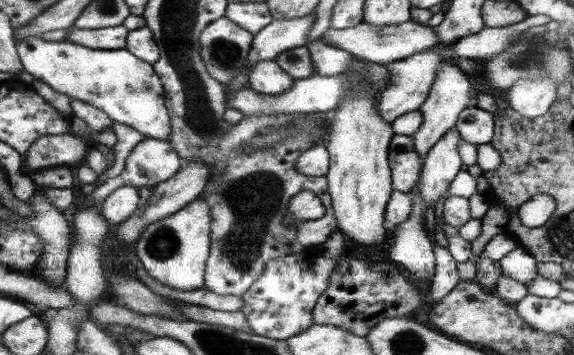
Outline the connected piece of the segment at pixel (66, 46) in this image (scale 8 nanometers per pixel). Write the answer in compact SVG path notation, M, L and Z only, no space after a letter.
M40 36L18 40L17 52L24 70L39 82L106 112L112 121L129 125L145 135L169 141L172 134L169 113L165 107L164 87L152 64L132 55L126 48L90 49L66 40L46 41Z

